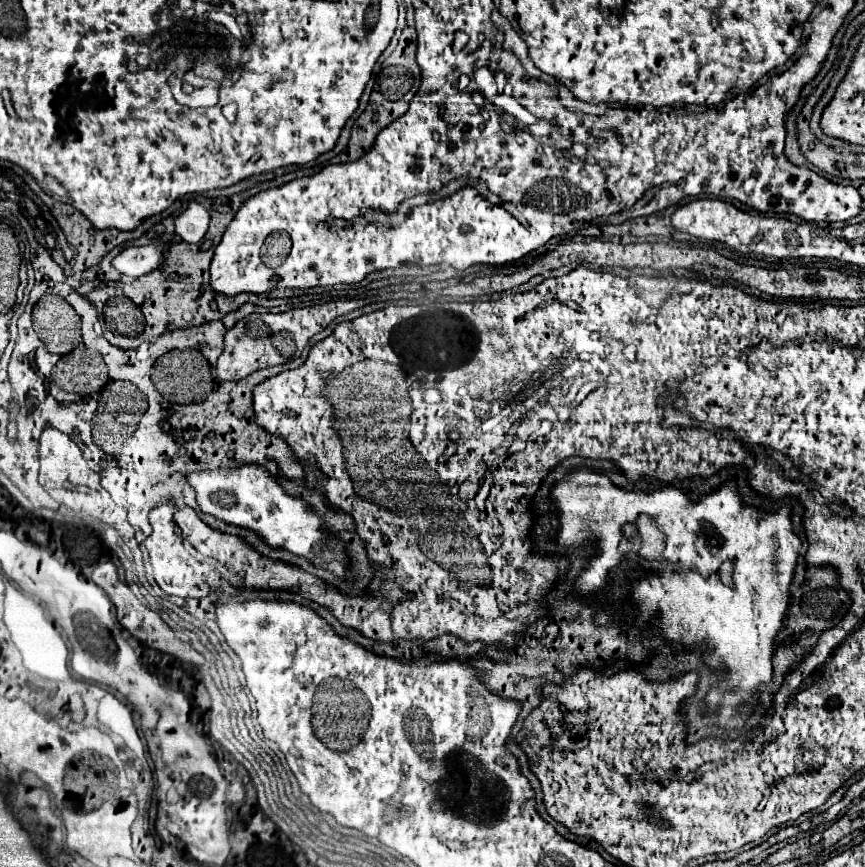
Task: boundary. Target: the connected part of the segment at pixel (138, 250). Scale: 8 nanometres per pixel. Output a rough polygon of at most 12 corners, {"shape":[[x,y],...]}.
{"shape":[[162,245],[126,247],[112,267],[124,279],[150,273],[162,261]]}

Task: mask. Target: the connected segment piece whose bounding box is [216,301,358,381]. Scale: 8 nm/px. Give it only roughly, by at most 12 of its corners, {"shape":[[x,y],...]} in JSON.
{"shape":[[356,301],[252,313],[224,335],[218,379],[300,357]]}

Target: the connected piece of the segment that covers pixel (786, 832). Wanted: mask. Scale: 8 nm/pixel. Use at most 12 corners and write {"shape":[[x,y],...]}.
{"shape":[[786,826],[771,836],[767,846],[772,846],[799,833],[798,826]]}

